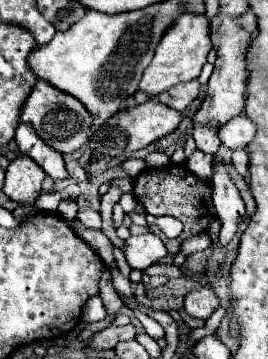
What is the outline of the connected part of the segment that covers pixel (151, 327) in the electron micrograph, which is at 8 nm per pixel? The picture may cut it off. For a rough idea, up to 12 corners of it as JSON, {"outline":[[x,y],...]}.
{"outline":[[133,309],[145,333],[153,339],[165,337],[165,331],[149,315]]}

